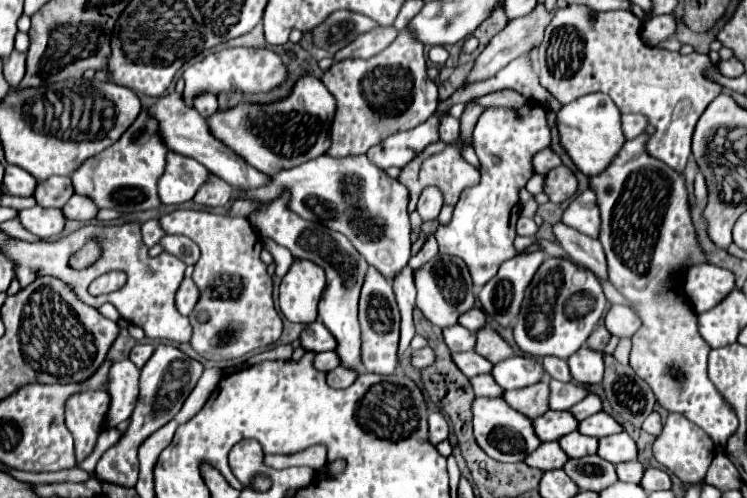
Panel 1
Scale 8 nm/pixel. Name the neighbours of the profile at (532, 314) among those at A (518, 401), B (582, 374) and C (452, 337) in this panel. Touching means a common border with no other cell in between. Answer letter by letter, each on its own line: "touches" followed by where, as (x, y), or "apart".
A: apart
B: touches (575, 351)
C: apart

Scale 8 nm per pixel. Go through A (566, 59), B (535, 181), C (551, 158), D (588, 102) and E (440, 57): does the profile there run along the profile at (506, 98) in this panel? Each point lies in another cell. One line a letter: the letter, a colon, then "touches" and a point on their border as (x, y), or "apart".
A: apart
B: apart
C: apart
D: apart
E: apart

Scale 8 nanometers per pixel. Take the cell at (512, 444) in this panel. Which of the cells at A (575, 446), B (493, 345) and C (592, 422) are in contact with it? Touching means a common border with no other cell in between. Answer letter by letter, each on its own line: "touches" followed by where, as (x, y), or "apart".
A: apart
B: apart
C: apart

